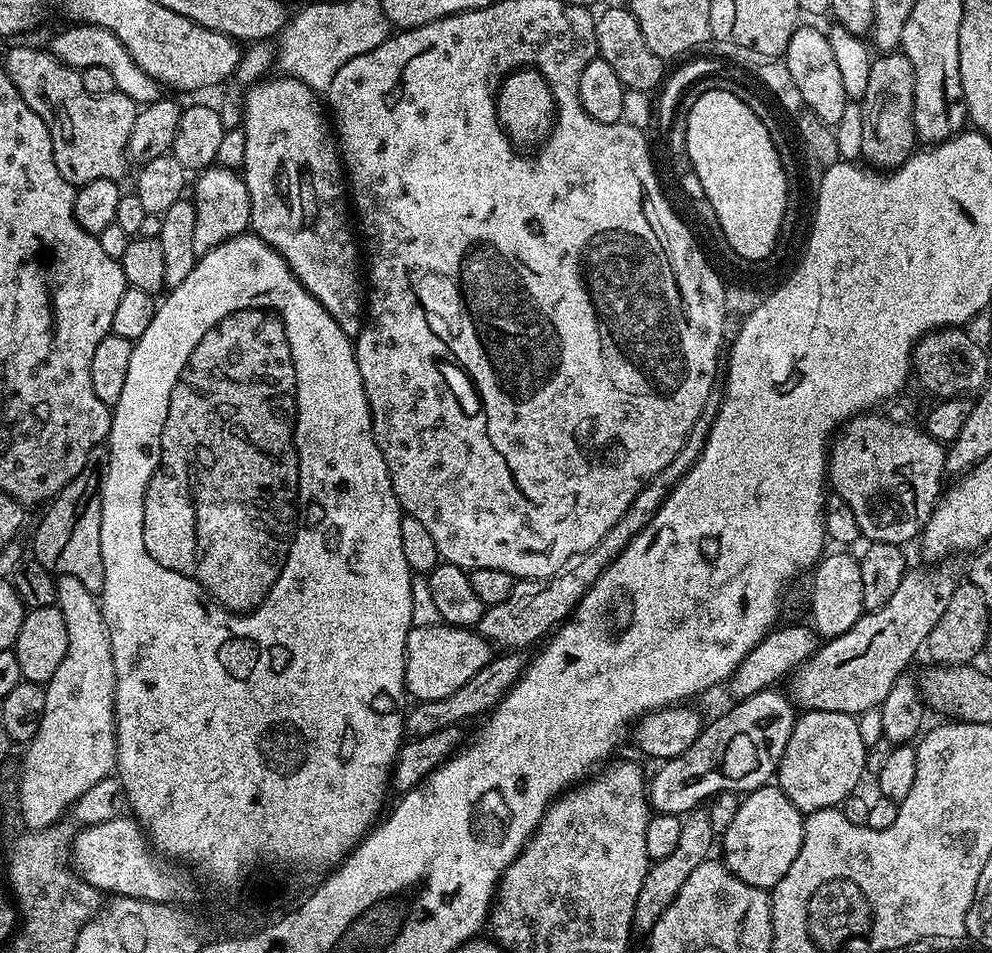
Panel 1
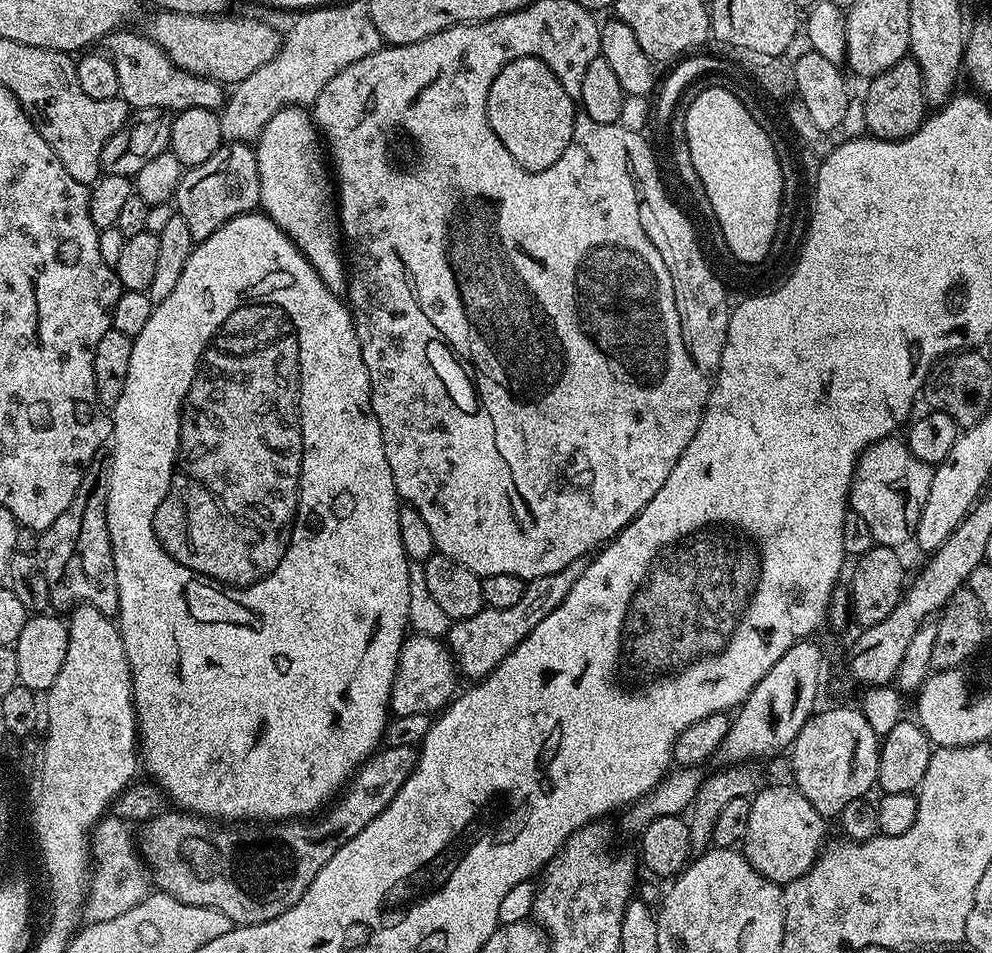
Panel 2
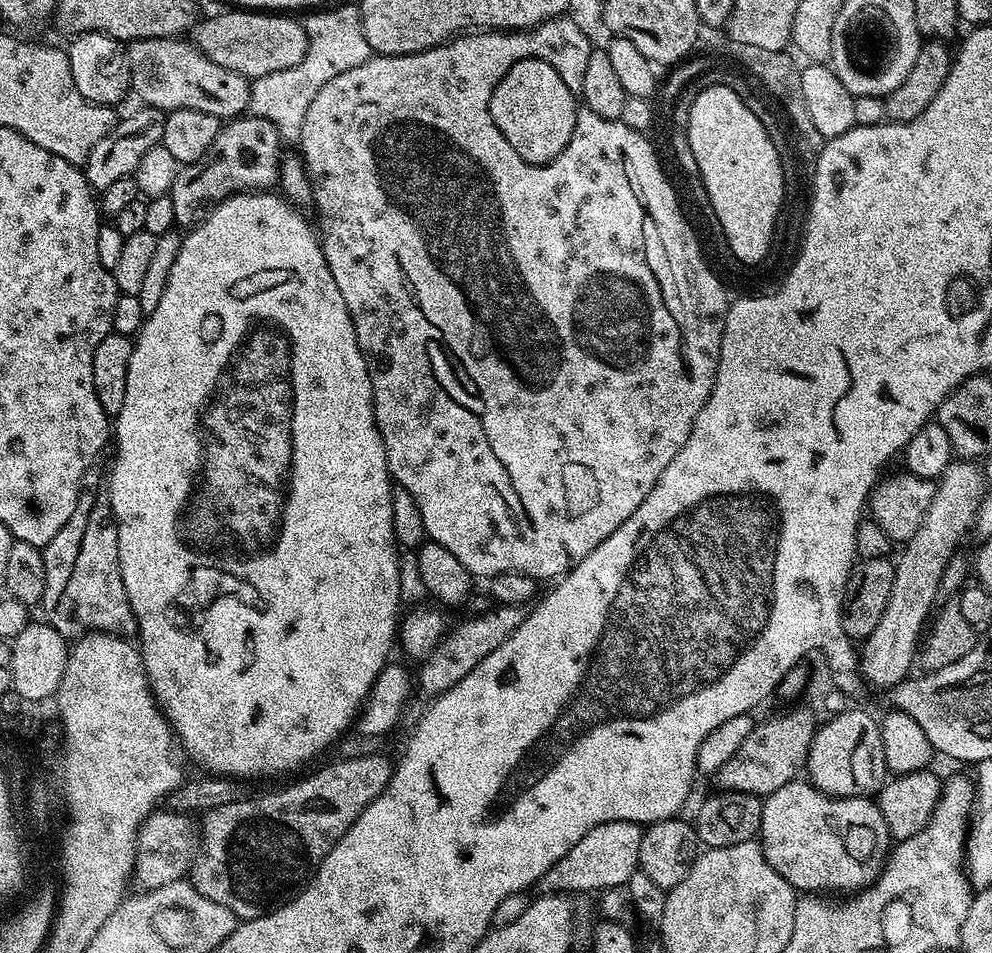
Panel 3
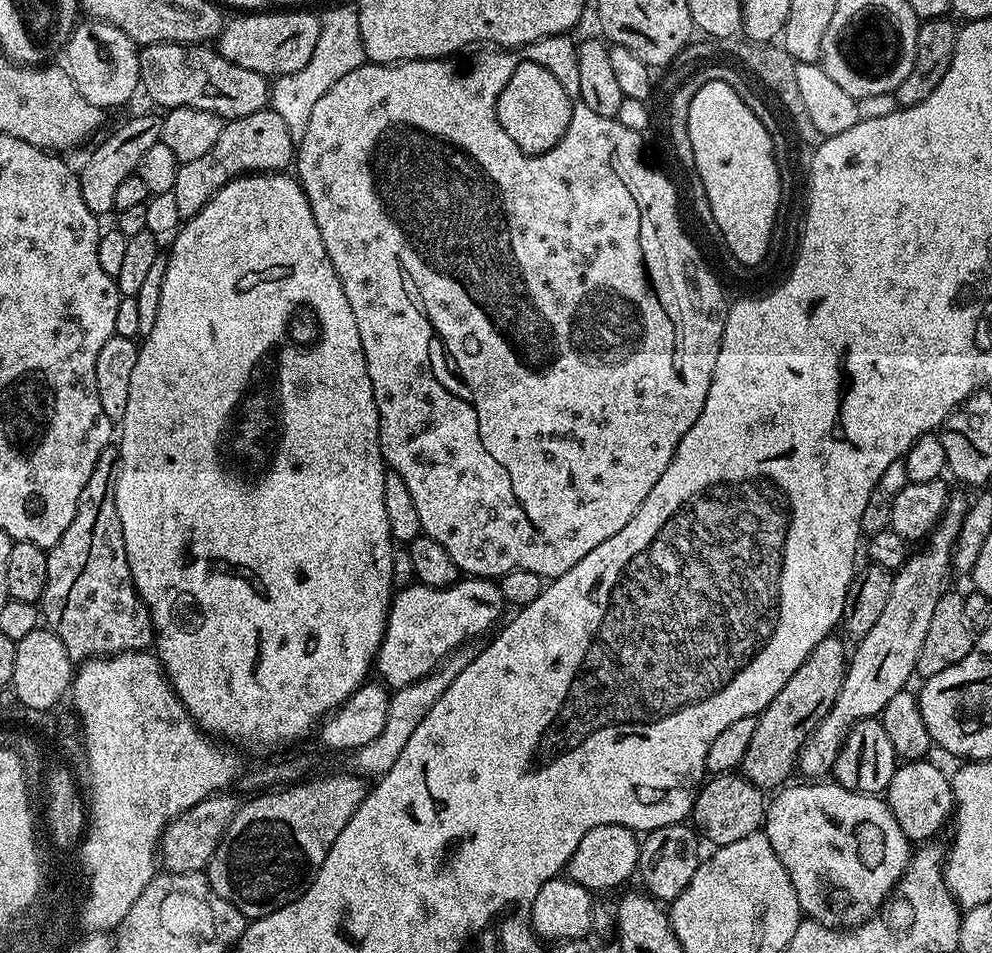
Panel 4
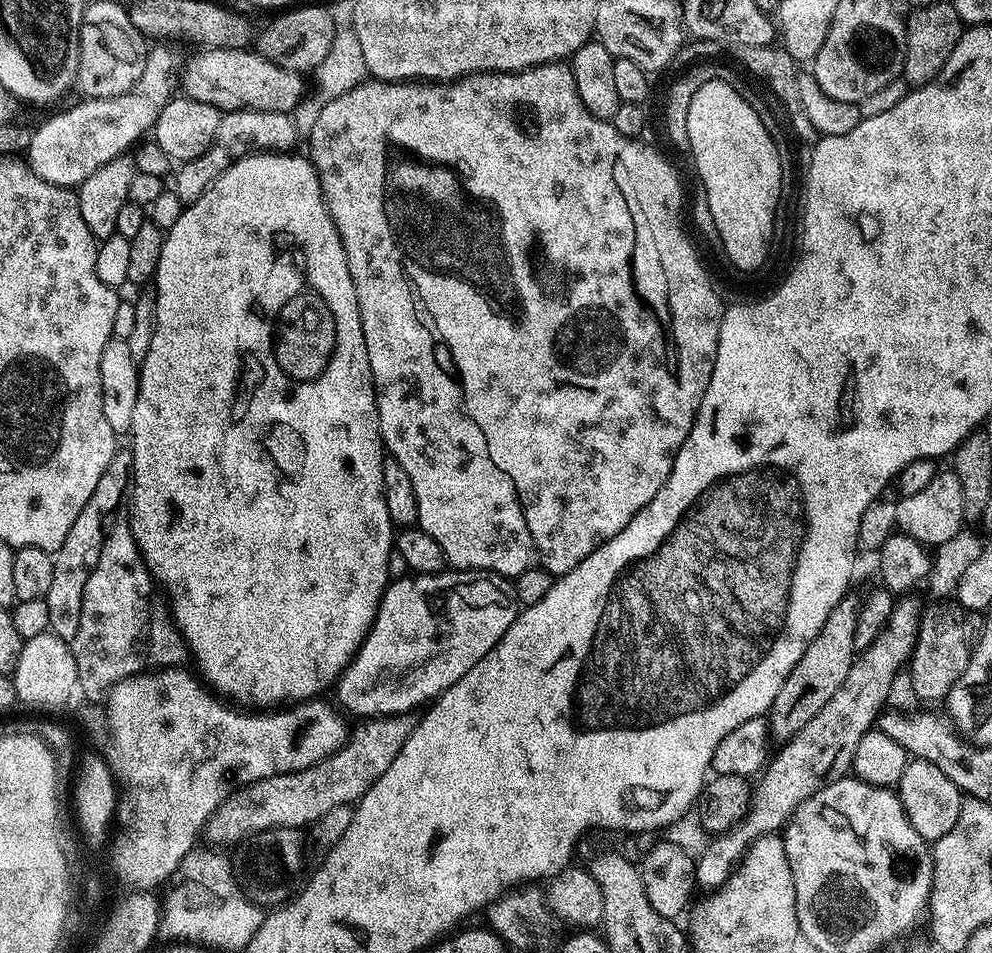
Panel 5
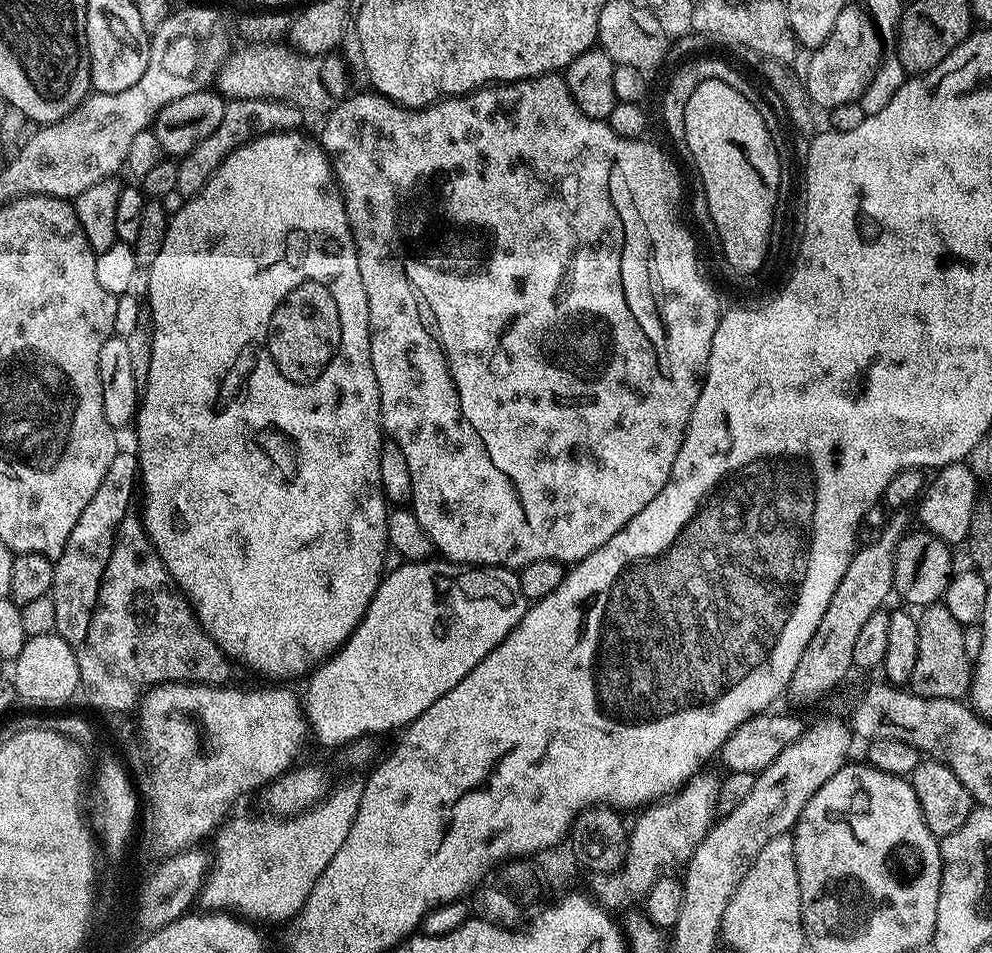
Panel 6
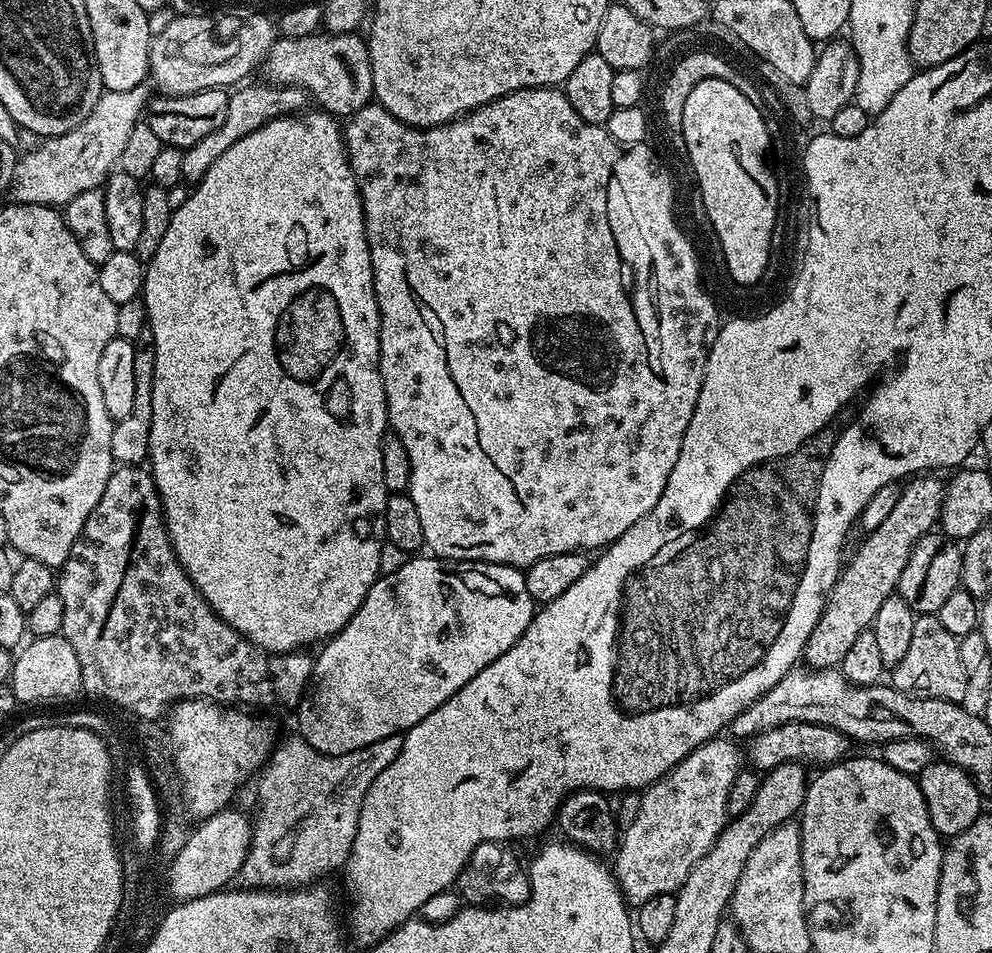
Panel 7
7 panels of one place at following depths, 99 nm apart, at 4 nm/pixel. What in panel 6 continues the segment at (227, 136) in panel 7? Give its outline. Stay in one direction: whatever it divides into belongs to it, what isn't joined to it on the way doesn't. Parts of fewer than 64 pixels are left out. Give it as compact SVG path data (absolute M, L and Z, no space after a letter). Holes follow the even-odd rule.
M228 100L224 106L222 122L218 122L214 134L210 138L202 138L194 150L179 157L176 169L178 170L178 182L175 195L180 198L191 198L200 193L210 182L210 178L244 144L258 139L259 136L270 136L274 132L290 132L299 129L301 109L295 103L283 100Z

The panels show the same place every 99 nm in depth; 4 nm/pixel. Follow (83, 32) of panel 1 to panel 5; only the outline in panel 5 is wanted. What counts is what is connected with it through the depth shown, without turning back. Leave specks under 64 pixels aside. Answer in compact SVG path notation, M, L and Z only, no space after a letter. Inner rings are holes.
M205 48L188 60L184 76L188 79L186 94L192 100L206 102L219 108L221 113L241 110L267 112L296 111L296 105L305 95L306 87L301 73L291 72L270 62L259 51L248 48Z

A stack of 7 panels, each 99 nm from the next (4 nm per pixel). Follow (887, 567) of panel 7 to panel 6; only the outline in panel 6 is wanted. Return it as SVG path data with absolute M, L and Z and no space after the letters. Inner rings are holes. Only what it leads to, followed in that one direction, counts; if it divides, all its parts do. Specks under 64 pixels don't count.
M888 528L881 534L880 540L859 549L853 555L846 574L842 574L842 582L838 590L834 590L834 598L830 598L830 606L826 606L826 614L822 614L822 622L818 622L818 630L814 630L814 638L806 642L806 650L802 650L802 658L798 658L798 666L794 666L794 674L788 683L787 699L796 704L812 704L832 692L844 680L848 671L853 671L854 642L858 633L870 614L881 611L885 607L884 599L893 595L892 558L898 543L898 532Z

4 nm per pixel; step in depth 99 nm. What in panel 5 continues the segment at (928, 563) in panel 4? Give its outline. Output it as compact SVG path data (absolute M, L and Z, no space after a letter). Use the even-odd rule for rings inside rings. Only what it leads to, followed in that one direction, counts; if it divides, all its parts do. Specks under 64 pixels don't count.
M900 598L893 603L888 624L878 634L878 638L874 638L872 645L863 649L852 661L850 674L846 674L846 682L842 682L840 689L834 693L834 698L830 698L830 702L826 702L826 706L822 706L822 710L818 710L818 714L814 714L814 718L810 718L810 722L806 722L806 726L802 726L802 730L798 730L795 738L787 741L781 747L784 749L777 756L775 753L767 761L762 775L755 781L752 790L752 805L749 806L748 813L744 815L743 822L731 828L730 831L719 833L715 838L709 839L712 841L709 842L708 849L696 860L697 885L712 884L708 886L719 886L723 884L724 879L739 863L744 851L757 838L779 833L787 824L796 807L802 802L806 802L806 798L818 794L818 790L822 790L827 784L833 784L835 780L843 780L849 775L854 750L858 750L858 742L862 742L862 734L873 731L882 709L888 703L890 682L894 682L896 675L912 659L912 651L918 638L922 604L921 601L906 599L910 598Z

